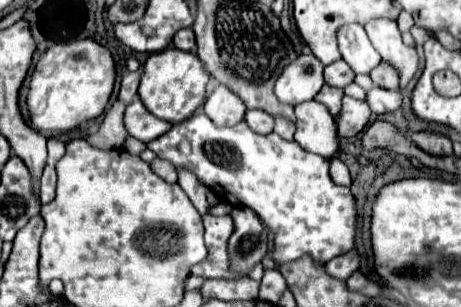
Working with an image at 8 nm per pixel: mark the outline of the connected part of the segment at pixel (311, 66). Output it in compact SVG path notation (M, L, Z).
M299 55L297 63L285 67L275 83L275 95L281 103L299 105L311 101L323 87L323 65L315 55Z

